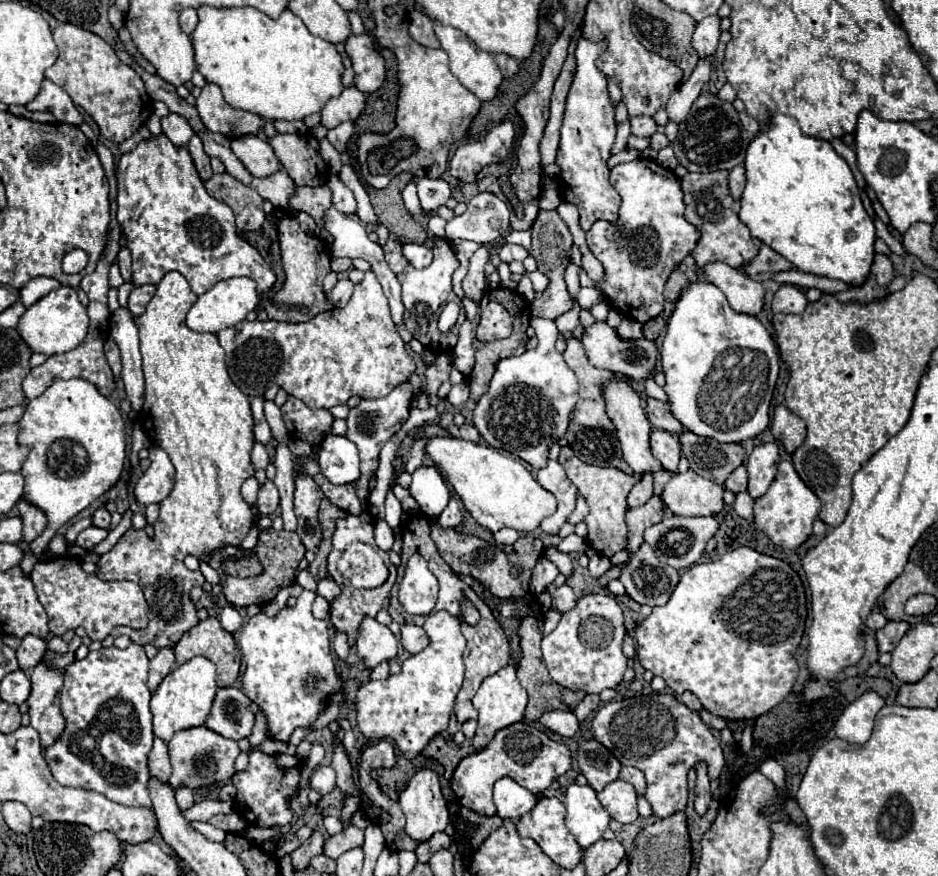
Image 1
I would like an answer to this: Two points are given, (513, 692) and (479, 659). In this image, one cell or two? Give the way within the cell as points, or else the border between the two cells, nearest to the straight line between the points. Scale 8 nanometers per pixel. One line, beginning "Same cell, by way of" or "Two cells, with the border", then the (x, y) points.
Two cells, with the border (475, 695), (481, 683), (489, 675), (494, 675), (499, 669), (503, 669), (503, 667), (510, 664)

